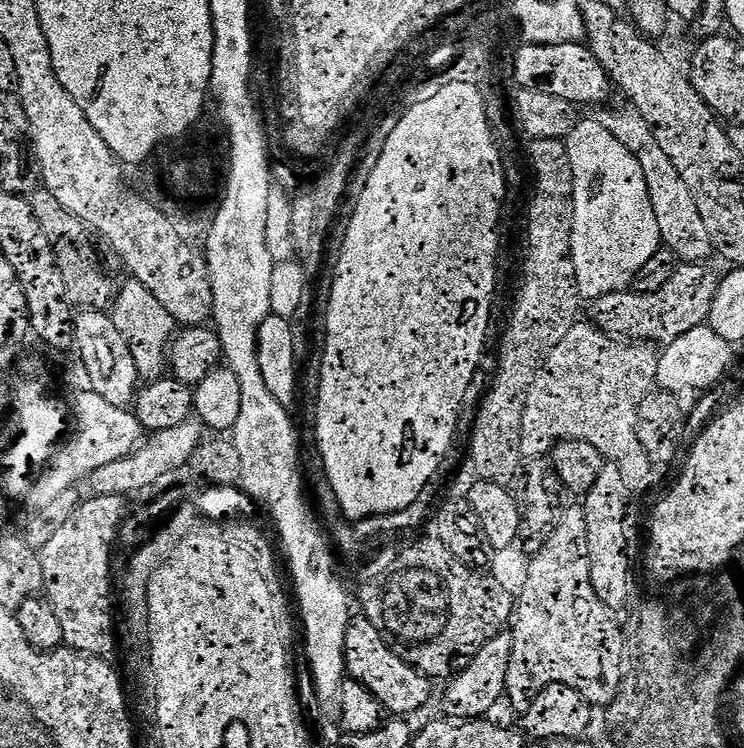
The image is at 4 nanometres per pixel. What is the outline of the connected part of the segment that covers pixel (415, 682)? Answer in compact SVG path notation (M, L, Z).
M363 614L357 615L357 620L355 617L348 621L346 642L344 643L344 666L347 675L364 686L366 690L370 690L370 694L374 694L378 698L385 713L391 714L393 717L411 717L411 712L418 711L432 696L433 681L429 677L423 676L416 668L411 668L405 660L400 658L395 650L388 646L382 633Z

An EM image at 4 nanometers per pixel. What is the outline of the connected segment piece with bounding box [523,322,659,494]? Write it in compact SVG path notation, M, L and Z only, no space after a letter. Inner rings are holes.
M591 322L575 326L567 336L564 346L555 347L548 359L547 368L544 368L542 374L534 381L531 395L528 396L527 413L524 415L524 452L548 454L561 440L590 442L594 450L604 455L607 463L622 470L622 482L626 482L626 490L634 494L646 491L652 484L654 465L646 450L642 450L642 444L636 444L638 436L632 436L632 424L638 424L636 400L646 398L648 393L653 391L658 364L657 349L647 342L629 342L623 338L610 336ZM562 355L564 364L568 367L564 372L564 396L560 396L560 372L557 369Z

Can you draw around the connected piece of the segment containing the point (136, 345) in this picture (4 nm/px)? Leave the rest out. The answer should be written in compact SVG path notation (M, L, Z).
M128 278L119 285L116 298L110 305L110 315L114 322L114 330L122 334L126 346L130 346L130 354L134 358L134 370L138 370L140 380L144 382L156 381L166 376L168 368L168 349L173 336L178 331L175 318L142 286L142 282Z

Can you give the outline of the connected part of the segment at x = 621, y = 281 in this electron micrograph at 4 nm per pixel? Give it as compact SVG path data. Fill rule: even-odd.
M596 118L577 119L566 143L574 170L572 261L576 288L585 301L591 302L611 292L631 289L638 270L654 258L662 243L638 158Z

